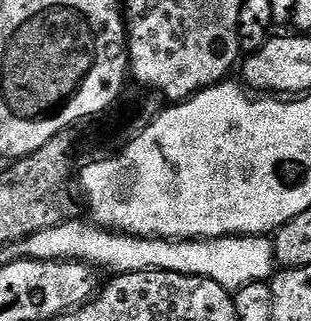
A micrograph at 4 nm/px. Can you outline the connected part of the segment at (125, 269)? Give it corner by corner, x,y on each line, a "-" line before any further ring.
64,220
62,225
42,229
35,234
34,260
82,261
92,267
108,265
119,273
136,273
146,269
164,269
194,277
208,277
222,289
234,291
250,281
267,281
276,272
275,246
270,236
208,237
198,241
177,241
154,237
132,237
94,223

